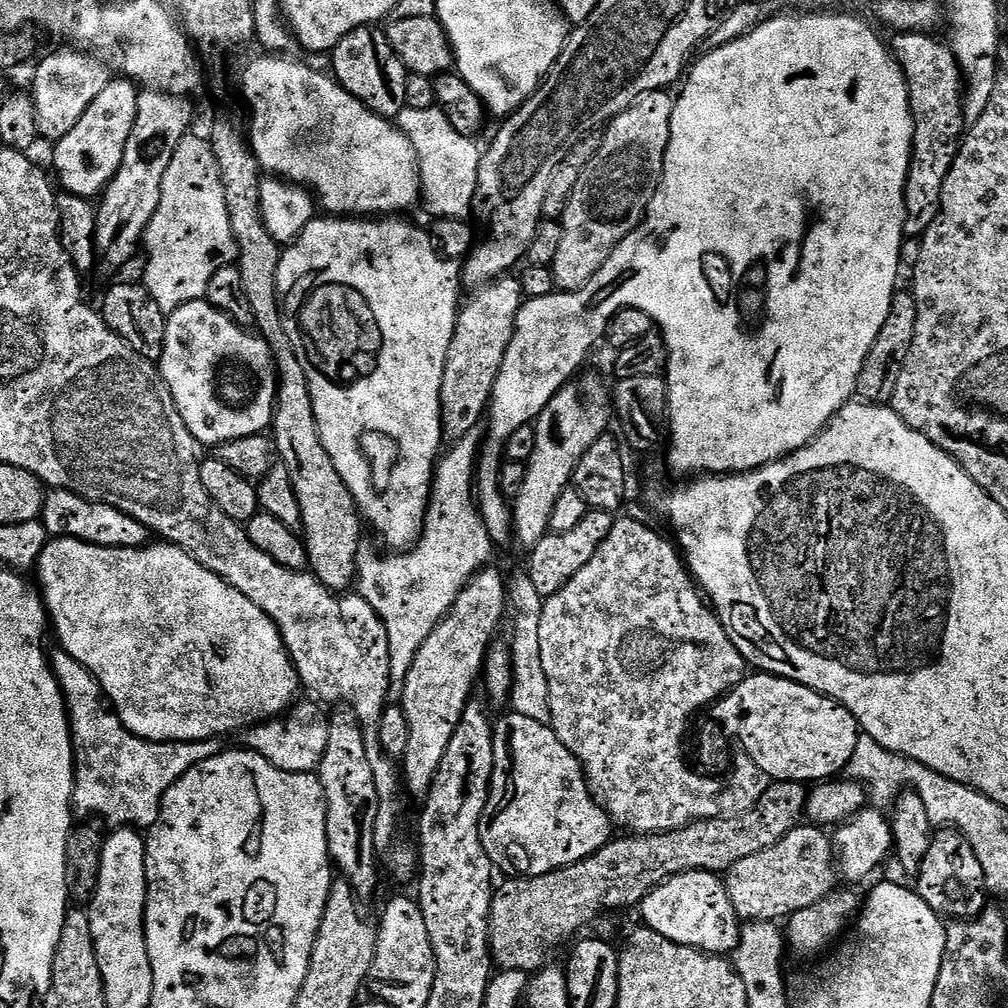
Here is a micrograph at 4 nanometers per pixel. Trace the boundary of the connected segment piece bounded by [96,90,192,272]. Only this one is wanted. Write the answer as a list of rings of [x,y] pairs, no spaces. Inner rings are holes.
[[[144,90],[138,95],[134,130],[130,130],[130,138],[126,138],[120,169],[104,189],[96,214],[98,264],[108,272],[126,267],[136,252],[138,256],[146,226],[150,218],[154,218],[162,198],[162,178],[166,178],[170,158],[174,158],[178,142],[182,142],[191,129],[188,127],[192,124],[192,104],[188,100],[191,99],[159,90]]]

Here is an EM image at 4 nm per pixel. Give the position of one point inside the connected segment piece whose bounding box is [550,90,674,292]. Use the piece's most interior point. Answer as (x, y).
(615, 188)

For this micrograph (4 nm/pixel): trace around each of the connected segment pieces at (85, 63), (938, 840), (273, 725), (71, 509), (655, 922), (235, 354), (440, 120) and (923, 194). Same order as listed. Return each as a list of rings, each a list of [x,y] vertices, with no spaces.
[[[71,50],[72,52],[54,52],[46,57],[36,68],[36,77],[32,80],[30,95],[32,105],[36,108],[36,131],[49,142],[66,138],[74,126],[86,114],[90,102],[106,90],[110,79],[109,65],[103,64],[103,59],[89,54],[84,50]]]
[[[946,826],[933,835],[916,883],[916,891],[926,904],[941,917],[950,920],[975,919],[988,906],[988,891],[982,874],[982,864],[978,862],[968,839],[955,828]]]
[[[293,703],[283,716],[275,720],[265,720],[264,723],[247,729],[242,736],[243,747],[247,751],[257,752],[262,758],[266,758],[266,762],[278,766],[278,770],[315,773],[326,752],[328,716],[319,703],[300,703]]]
[[[54,488],[45,495],[42,523],[49,537],[69,536],[75,540],[90,542],[94,546],[143,548],[150,540],[148,527],[130,514],[109,504],[97,504],[95,500],[82,498],[68,488]]]
[[[683,872],[671,876],[653,890],[644,895],[638,905],[638,913],[643,927],[662,934],[662,938],[670,938],[670,942],[681,944],[687,948],[698,948],[709,954],[731,954],[739,946],[739,936],[742,921],[736,915],[734,906],[730,902],[728,887],[725,881],[715,872]]]
[[[207,299],[186,302],[168,316],[158,367],[197,445],[219,446],[269,431],[278,391],[272,347],[255,331],[234,323],[212,307]]]
[[[438,106],[430,110],[405,107],[396,117],[397,127],[410,138],[419,158],[421,199],[437,219],[467,219],[475,205],[482,150],[473,137],[462,135]]]
[[[901,32],[893,35],[890,40],[892,56],[904,72],[908,83],[908,101],[912,111],[912,125],[914,126],[914,138],[912,139],[912,161],[908,167],[908,177],[904,187],[904,201],[906,202],[906,222],[904,223],[904,235],[908,238],[919,238],[924,231],[934,222],[934,218],[940,213],[940,195],[942,194],[942,182],[946,182],[946,174],[954,162],[956,152],[960,148],[963,124],[962,102],[962,75],[959,62],[955,60],[952,49],[942,39],[935,40],[935,35],[926,32]]]

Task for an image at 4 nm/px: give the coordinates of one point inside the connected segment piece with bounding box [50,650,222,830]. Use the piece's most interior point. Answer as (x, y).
(119, 776)

